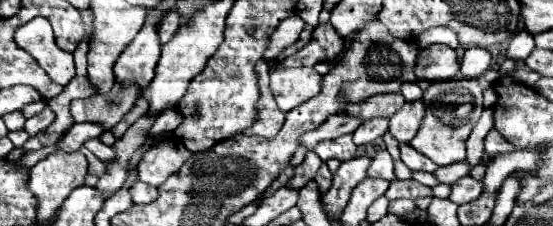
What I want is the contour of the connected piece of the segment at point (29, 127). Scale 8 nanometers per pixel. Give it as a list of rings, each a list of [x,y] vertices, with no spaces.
[[[47,106],[41,114],[27,118],[27,122],[25,122],[25,130],[27,130],[27,134],[29,134],[29,136],[35,136],[35,134],[43,132],[43,130],[53,122],[53,118],[55,118],[55,114],[51,112],[49,106]]]

